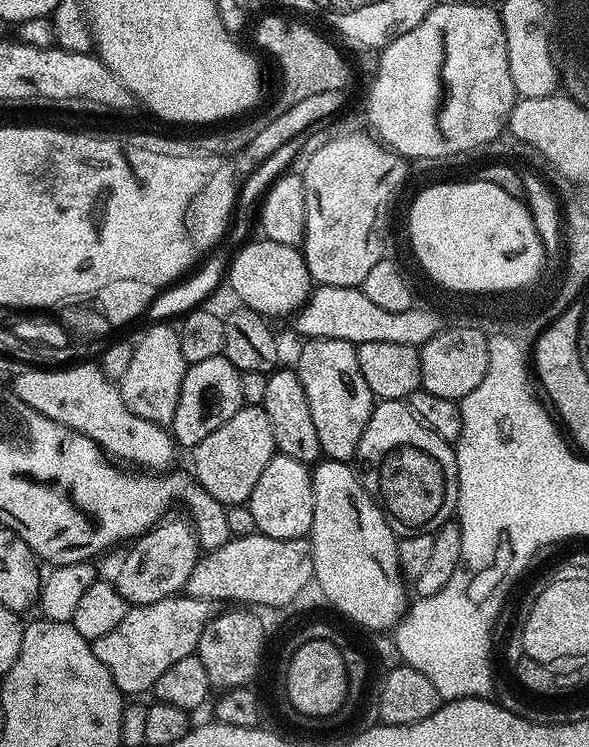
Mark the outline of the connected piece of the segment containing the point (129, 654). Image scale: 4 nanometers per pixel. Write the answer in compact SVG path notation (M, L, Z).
M187 594L162 598L162 602L153 604L137 604L129 607L114 630L91 641L92 649L98 662L110 670L110 678L114 678L118 690L125 697L139 697L136 696L139 692L155 689L158 678L162 678L174 662L195 653L202 630L212 621L212 608L213 601Z

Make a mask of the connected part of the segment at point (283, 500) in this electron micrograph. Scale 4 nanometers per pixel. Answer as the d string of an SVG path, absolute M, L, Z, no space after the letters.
M277 453L266 464L248 505L259 533L278 539L304 538L313 524L313 486L309 467Z

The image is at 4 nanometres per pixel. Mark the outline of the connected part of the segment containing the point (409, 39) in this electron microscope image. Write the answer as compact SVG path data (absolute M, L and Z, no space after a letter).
M437 3L436 7L431 8L406 34L402 34L396 40L391 40L386 47L379 53L380 65L376 68L376 77L372 80L372 89L368 92L368 124L373 133L388 148L397 155L405 158L412 156L421 156L424 160L440 160L443 156L456 156L459 152L468 152L471 148L480 150L484 144L489 144L505 131L508 115L512 113L512 108L516 105L518 99L516 87L510 78L510 62L506 54L506 34L499 11L495 7L491 8L488 4L444 4Z

